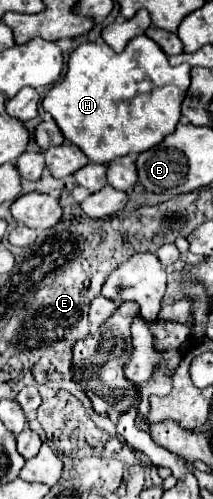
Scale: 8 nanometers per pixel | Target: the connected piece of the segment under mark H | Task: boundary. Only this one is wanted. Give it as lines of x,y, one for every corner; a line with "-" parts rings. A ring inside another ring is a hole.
144,34
132,38
120,54
116,54
108,44
86,42
72,50
68,58
66,76
48,90
42,100
42,108
56,120
66,140
78,146
92,162
108,164
108,160
114,160
116,156
140,154
160,144
166,134
174,132
180,120
180,106
188,86
190,66
170,66
166,54
160,52
160,46

